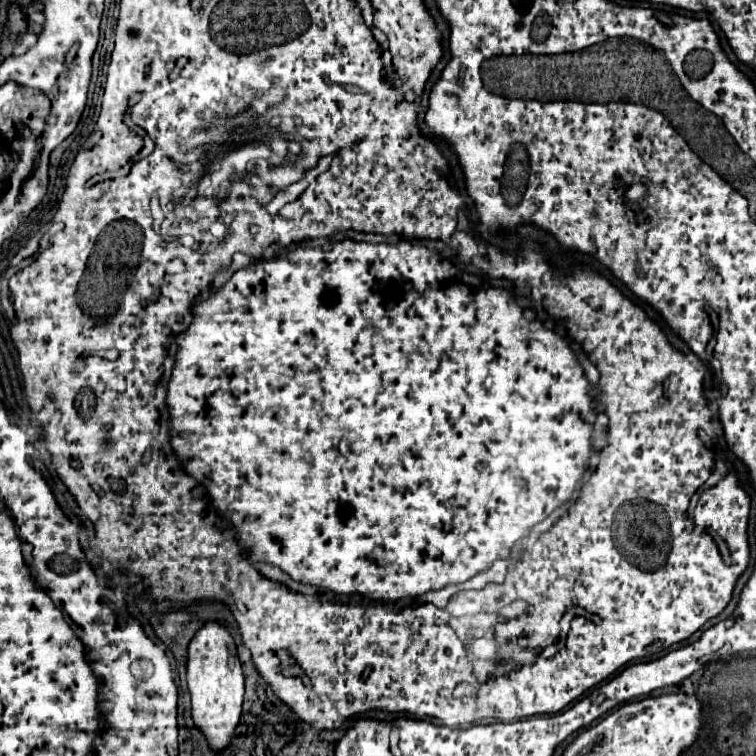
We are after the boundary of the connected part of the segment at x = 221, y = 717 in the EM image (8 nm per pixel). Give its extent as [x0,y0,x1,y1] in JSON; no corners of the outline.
[187,622,243,752]

